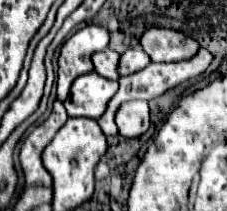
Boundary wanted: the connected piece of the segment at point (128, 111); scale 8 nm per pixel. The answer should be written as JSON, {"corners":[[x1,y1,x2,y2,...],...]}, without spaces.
{"corners":[[129,101,117,109,115,115,119,133,123,137,139,137,149,129,149,105,147,101]]}

